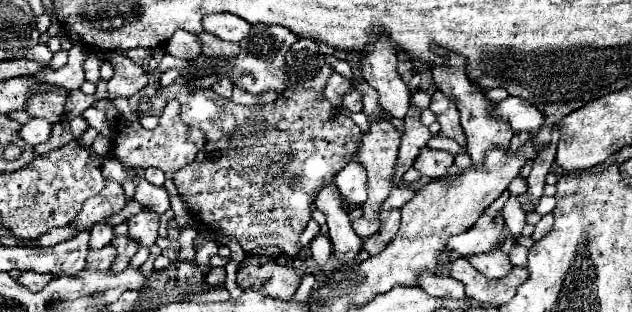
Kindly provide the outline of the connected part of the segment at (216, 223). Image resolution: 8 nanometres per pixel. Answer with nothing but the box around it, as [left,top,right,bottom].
[136,65,362,257]

